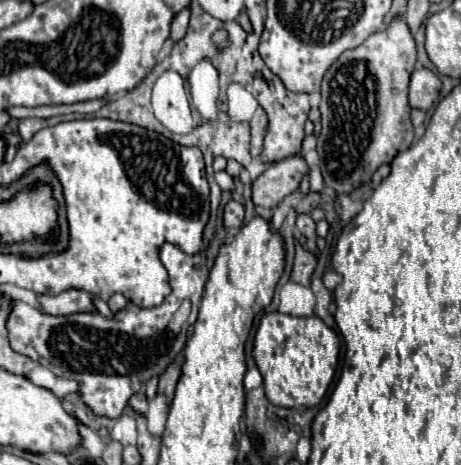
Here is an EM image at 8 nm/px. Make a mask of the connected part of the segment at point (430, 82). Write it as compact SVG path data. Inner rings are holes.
M417 67L411 73L411 83L409 83L409 105L413 109L421 109L421 111L429 111L437 99L439 99L439 91L441 91L441 81L439 77L423 67Z

